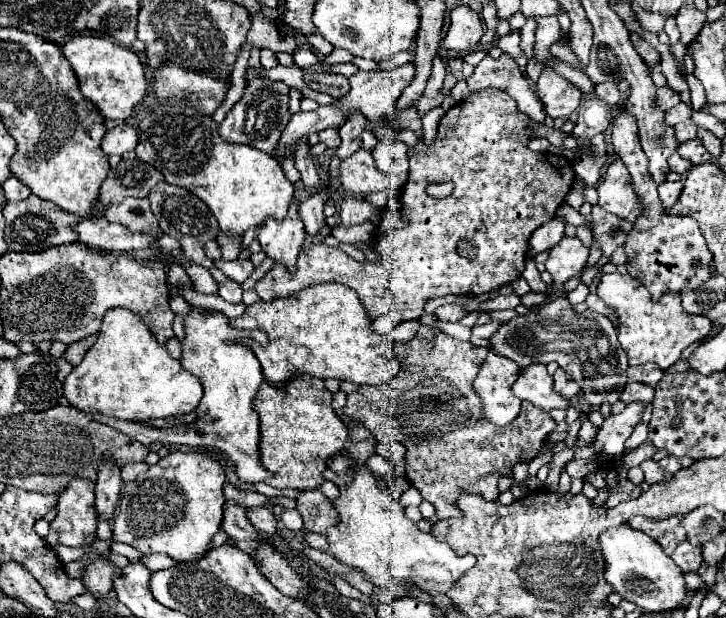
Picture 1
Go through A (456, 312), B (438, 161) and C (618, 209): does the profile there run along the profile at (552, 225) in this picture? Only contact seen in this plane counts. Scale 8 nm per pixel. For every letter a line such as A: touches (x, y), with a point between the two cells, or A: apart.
A: apart
B: touches (534, 231)
C: apart

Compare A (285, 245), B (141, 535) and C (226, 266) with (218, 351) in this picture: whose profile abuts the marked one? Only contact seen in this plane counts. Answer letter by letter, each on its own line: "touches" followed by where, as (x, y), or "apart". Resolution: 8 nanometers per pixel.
A: apart
B: touches (191, 448)
C: apart

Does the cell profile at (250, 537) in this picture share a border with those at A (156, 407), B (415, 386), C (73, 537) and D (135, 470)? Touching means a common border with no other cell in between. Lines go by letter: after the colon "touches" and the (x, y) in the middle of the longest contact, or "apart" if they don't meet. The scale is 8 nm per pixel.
A: apart
B: apart
C: apart
D: apart

